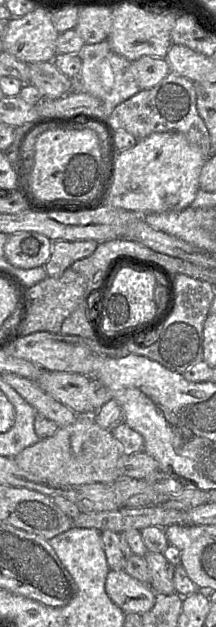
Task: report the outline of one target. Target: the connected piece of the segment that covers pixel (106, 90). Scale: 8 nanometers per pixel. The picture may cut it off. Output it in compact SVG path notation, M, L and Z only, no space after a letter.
M107 40L96 44L84 44L77 55L81 59L81 69L77 80L74 80L75 90L84 91L101 100L106 112L112 112L117 105L140 91L131 72L132 62L116 54Z

